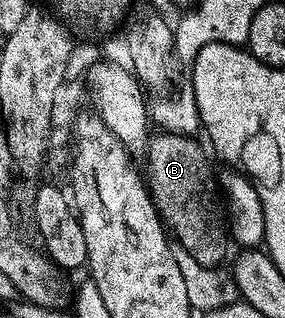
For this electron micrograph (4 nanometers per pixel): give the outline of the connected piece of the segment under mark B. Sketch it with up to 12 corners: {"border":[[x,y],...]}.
{"border":[[156,131],[145,183],[174,243],[220,267],[228,219],[198,139]]}

